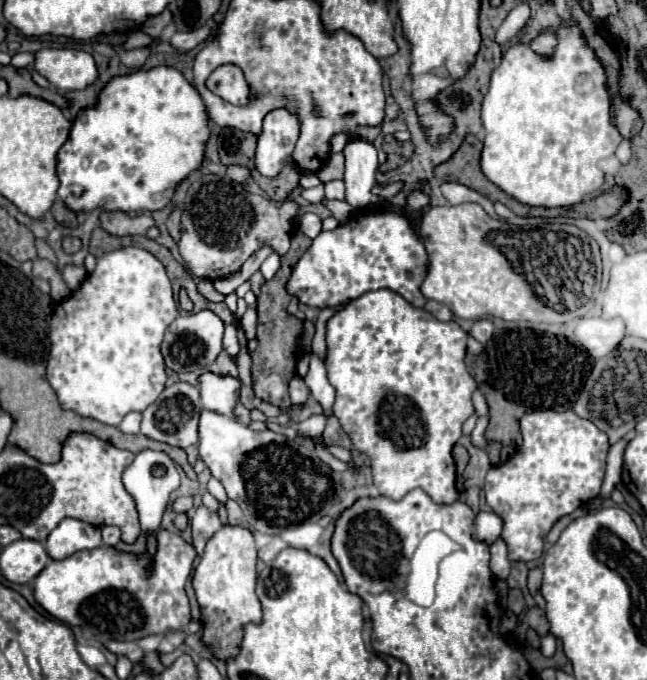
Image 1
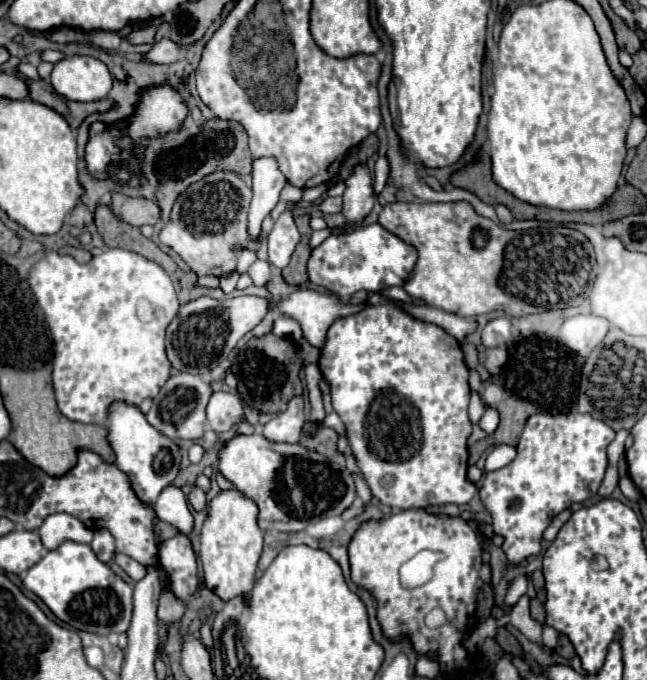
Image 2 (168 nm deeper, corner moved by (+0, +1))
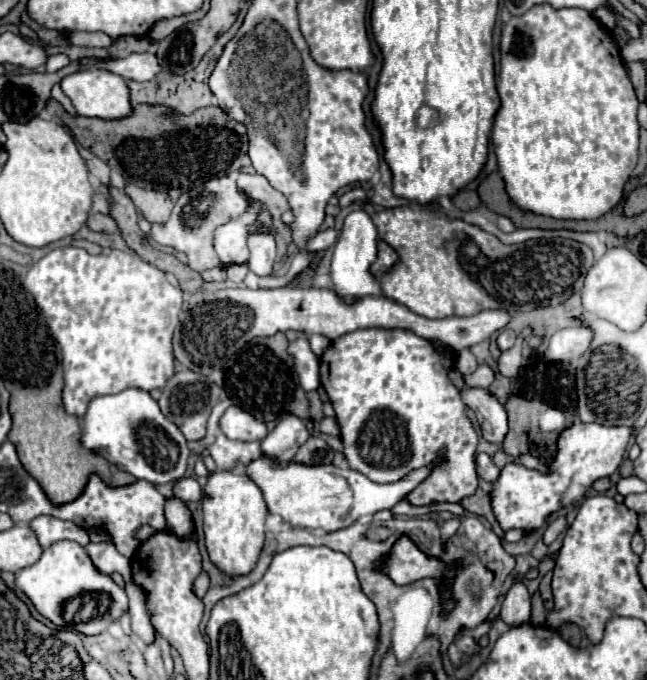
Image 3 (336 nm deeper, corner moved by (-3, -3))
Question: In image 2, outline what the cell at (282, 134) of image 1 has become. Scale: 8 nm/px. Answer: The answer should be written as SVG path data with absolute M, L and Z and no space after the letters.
M271 156L253 160L253 202L249 208L249 236L257 238L261 232L261 222L279 202L279 194L287 182L279 164Z

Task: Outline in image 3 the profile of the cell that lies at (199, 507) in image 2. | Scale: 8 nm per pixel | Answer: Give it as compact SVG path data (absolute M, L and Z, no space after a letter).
M180 478L180 480L176 480L172 492L182 502L196 502L196 500L202 498L202 488L200 488L200 484L194 478Z

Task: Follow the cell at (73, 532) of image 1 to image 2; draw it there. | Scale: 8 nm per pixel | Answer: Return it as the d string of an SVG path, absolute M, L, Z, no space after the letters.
M71 514L47 516L43 526L39 528L39 536L47 550L55 550L67 540L83 542L83 544L89 544L93 540L93 532Z

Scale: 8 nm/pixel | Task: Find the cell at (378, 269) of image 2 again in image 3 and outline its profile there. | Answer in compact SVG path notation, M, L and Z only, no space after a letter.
M378 242L378 260L374 262L374 274L386 272L390 266L394 266L398 262L398 254L386 244L386 242Z

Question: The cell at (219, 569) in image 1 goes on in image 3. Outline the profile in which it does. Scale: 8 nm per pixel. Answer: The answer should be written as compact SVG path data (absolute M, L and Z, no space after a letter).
M214 470L208 476L204 498L204 540L210 560L230 576L248 574L260 556L264 546L264 518L268 514L262 490L256 486L248 474L238 474L232 470Z

